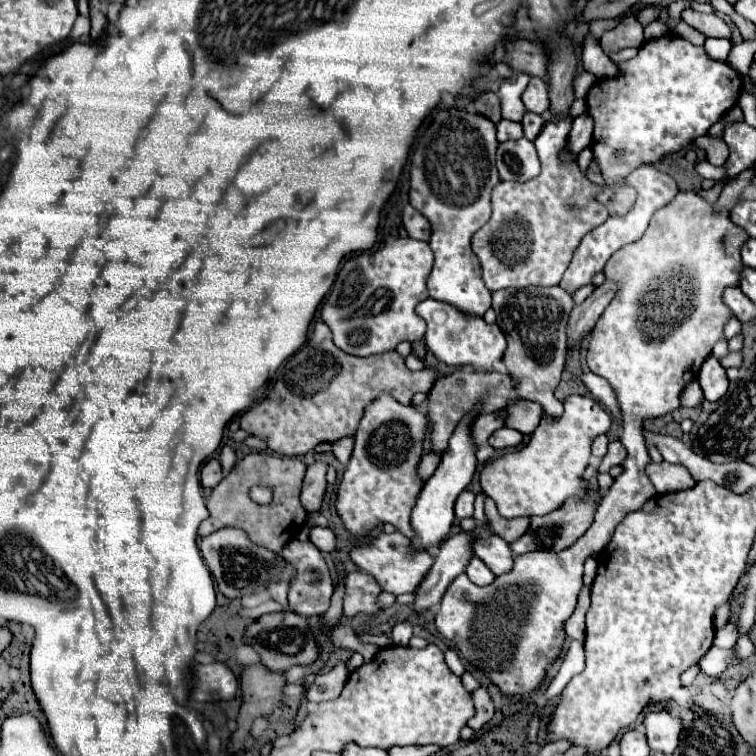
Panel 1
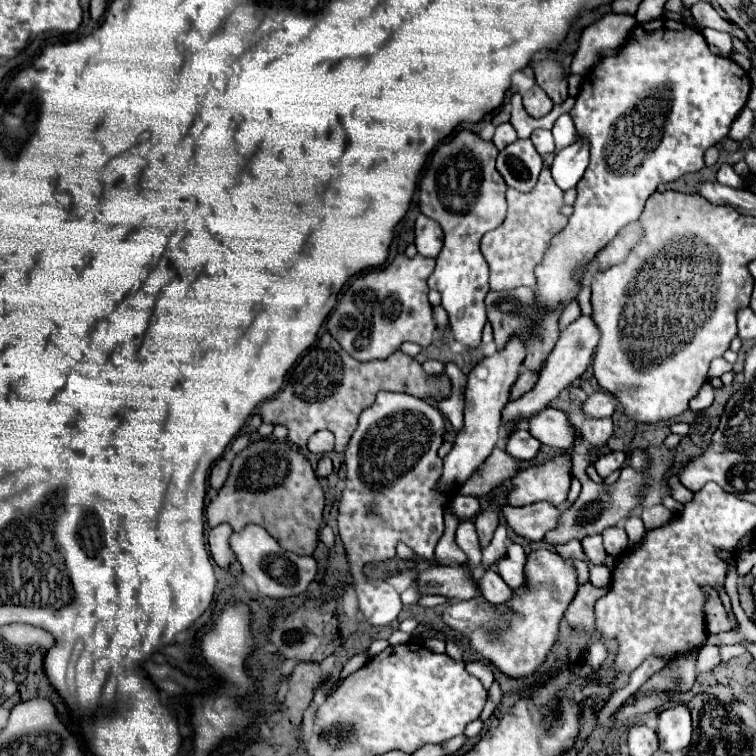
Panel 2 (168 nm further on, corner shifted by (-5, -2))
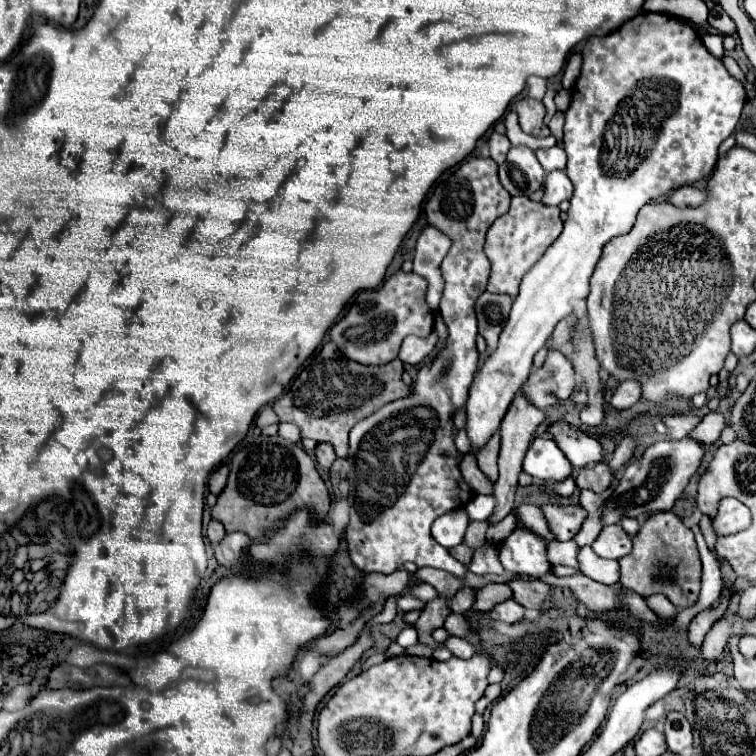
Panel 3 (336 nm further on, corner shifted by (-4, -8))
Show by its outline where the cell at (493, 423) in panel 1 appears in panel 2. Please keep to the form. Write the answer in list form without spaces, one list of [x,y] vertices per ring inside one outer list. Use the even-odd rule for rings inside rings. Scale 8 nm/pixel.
[[[580,316],[578,320],[574,320],[574,322],[560,334],[560,338],[558,338],[554,350],[550,352],[550,356],[548,356],[548,360],[546,360],[546,364],[544,364],[544,368],[542,368],[542,372],[540,372],[540,380],[536,382],[536,386],[534,386],[528,394],[524,394],[522,398],[510,402],[510,404],[504,408],[504,412],[502,412],[502,422],[506,424],[506,422],[514,420],[516,416],[528,420],[534,412],[544,410],[544,408],[548,406],[548,402],[554,400],[554,398],[560,394],[560,390],[564,390],[566,386],[570,386],[574,380],[578,380],[578,378],[584,374],[584,370],[588,368],[590,358],[592,358],[592,354],[594,354],[594,348],[596,348],[596,344],[598,344],[598,338],[600,338],[600,332],[598,332],[598,328],[596,328],[596,324],[594,324],[594,320],[592,320],[590,316]]]

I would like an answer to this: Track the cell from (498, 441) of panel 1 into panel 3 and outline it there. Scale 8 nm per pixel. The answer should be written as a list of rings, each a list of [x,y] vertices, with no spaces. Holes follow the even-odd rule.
[[[545,436],[533,438],[523,460],[523,472],[541,482],[561,482],[571,474],[565,454]]]

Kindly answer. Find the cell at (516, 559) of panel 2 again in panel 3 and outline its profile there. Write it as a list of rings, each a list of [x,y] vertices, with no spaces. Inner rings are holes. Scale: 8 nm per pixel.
[[[515,576],[507,586],[513,590],[513,598],[525,608],[539,608],[551,592],[545,582],[531,576]]]

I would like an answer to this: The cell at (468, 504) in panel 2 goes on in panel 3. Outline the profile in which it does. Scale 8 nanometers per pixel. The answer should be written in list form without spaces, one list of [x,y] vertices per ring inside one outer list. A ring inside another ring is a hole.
[[[459,508],[459,510],[451,510],[443,516],[439,516],[435,522],[433,522],[433,528],[431,528],[431,534],[433,538],[445,546],[445,548],[455,548],[463,542],[463,534],[465,534],[465,528],[469,524],[469,516],[465,512],[465,508]]]

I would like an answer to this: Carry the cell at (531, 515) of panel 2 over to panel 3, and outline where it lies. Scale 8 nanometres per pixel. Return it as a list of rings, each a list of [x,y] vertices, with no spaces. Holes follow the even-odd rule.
[[[545,504],[541,506],[541,512],[547,520],[547,526],[555,540],[567,542],[571,540],[577,530],[581,528],[587,512],[579,506],[555,506],[555,504]]]

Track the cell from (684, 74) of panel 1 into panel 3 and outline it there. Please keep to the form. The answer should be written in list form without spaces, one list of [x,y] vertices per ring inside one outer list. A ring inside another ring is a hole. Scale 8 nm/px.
[[[647,12],[635,16],[611,34],[591,36],[581,54],[583,68],[571,88],[573,100],[565,112],[563,136],[563,148],[569,158],[565,170],[575,192],[569,200],[571,206],[561,236],[523,276],[519,296],[513,300],[509,320],[499,336],[499,346],[473,378],[465,404],[465,432],[471,442],[469,454],[477,454],[485,448],[491,436],[499,430],[511,400],[529,378],[533,356],[541,346],[545,346],[557,322],[573,312],[575,300],[589,296],[589,278],[601,258],[603,246],[611,238],[627,234],[637,220],[637,212],[647,202],[657,200],[679,186],[707,178],[715,168],[719,144],[735,132],[741,110],[747,102],[743,84],[727,72],[721,60],[709,54],[701,36],[691,26],[669,14]]]

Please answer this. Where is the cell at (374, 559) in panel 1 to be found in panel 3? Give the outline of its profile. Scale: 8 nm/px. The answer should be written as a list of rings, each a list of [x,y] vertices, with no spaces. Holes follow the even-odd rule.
[[[485,584],[481,588],[475,588],[475,604],[473,604],[473,610],[475,612],[487,612],[491,610],[491,606],[495,606],[497,602],[503,602],[507,600],[511,594],[511,588],[507,588],[505,584]]]

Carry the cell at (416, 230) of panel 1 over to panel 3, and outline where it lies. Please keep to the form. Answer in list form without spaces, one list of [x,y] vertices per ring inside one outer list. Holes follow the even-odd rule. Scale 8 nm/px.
[[[427,226],[423,228],[417,246],[415,246],[415,258],[413,258],[413,270],[427,278],[427,304],[433,312],[439,312],[439,300],[443,292],[443,280],[441,280],[441,260],[445,258],[447,250],[451,246],[451,240],[437,228]]]

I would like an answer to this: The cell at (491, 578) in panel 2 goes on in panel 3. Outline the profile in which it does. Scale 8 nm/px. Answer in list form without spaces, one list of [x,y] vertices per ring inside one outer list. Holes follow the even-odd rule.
[[[507,598],[505,602],[499,602],[489,618],[493,620],[501,620],[501,622],[507,622],[507,624],[515,624],[515,622],[521,622],[525,618],[525,608],[521,604],[517,604],[513,598]]]

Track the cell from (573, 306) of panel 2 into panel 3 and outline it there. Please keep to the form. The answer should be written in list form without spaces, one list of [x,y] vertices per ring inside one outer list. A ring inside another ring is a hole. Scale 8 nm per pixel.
[[[549,348],[545,364],[531,372],[529,380],[521,386],[521,392],[533,406],[543,410],[559,400],[569,398],[573,388],[575,378],[569,358],[563,352]]]

